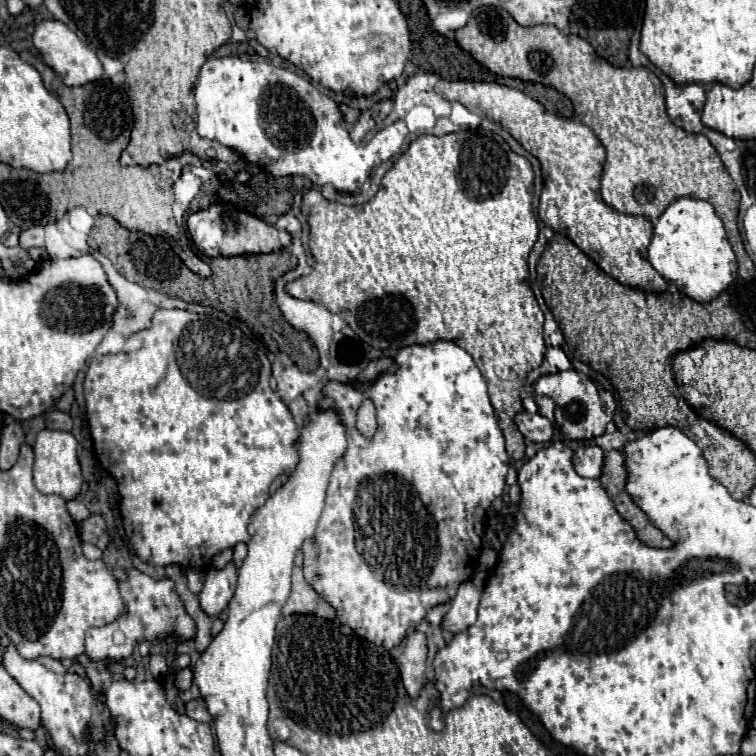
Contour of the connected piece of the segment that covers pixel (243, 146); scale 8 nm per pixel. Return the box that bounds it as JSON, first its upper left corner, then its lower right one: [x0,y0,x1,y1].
[194,57,408,193]

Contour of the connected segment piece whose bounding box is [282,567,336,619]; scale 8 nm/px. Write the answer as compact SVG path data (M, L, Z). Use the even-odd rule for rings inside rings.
M294 567L292 571L292 593L282 609L282 615L294 615L294 613L312 613L324 619L336 617L336 611L332 611L332 607L320 595L316 595L316 591L312 591L312 587L302 577L302 569L298 567Z

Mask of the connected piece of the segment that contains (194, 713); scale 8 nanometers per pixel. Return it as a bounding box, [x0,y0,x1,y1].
[186,699,212,723]

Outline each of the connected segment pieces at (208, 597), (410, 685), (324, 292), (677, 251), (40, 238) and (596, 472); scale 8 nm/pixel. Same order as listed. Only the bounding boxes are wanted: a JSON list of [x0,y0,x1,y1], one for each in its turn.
[[200,561,236,617],[398,631,428,697],[286,129,546,459],[648,197,736,303],[20,227,44,247],[574,445,604,479]]

